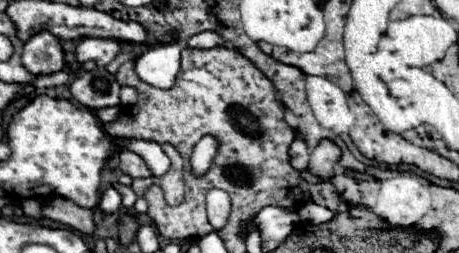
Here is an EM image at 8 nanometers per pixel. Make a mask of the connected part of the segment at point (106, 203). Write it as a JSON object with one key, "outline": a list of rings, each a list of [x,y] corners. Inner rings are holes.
{"outline":[[[107,188],[101,196],[101,210],[105,212],[115,212],[121,206],[121,194],[115,188]]]}

